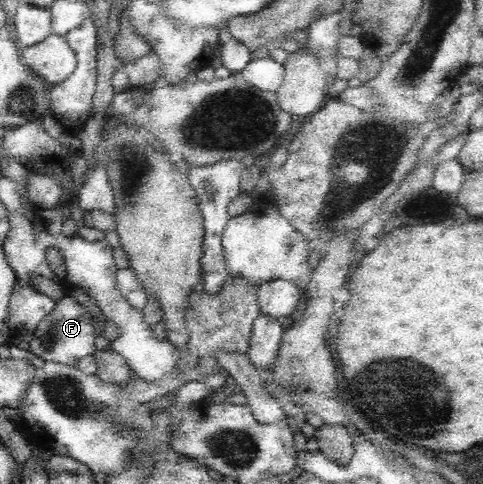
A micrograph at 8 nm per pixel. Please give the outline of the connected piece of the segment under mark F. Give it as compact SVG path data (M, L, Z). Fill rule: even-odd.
M64 296L57 300L51 313L47 313L37 325L29 350L45 361L69 366L76 366L80 359L92 355L96 350L95 336L98 328L91 314L85 309L73 296Z

